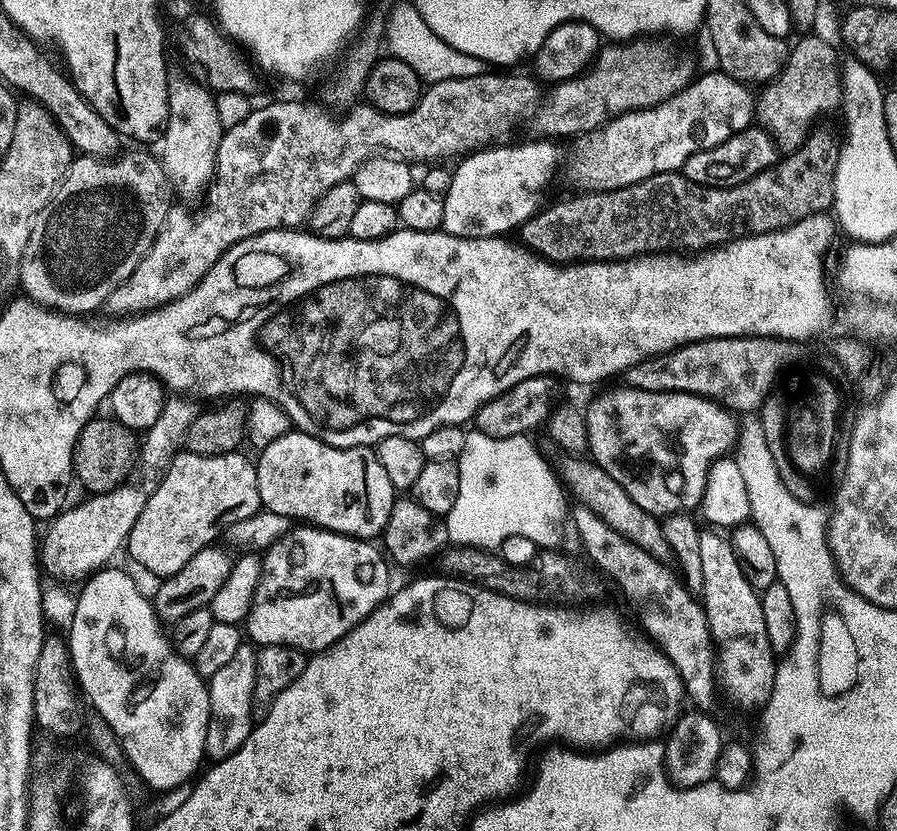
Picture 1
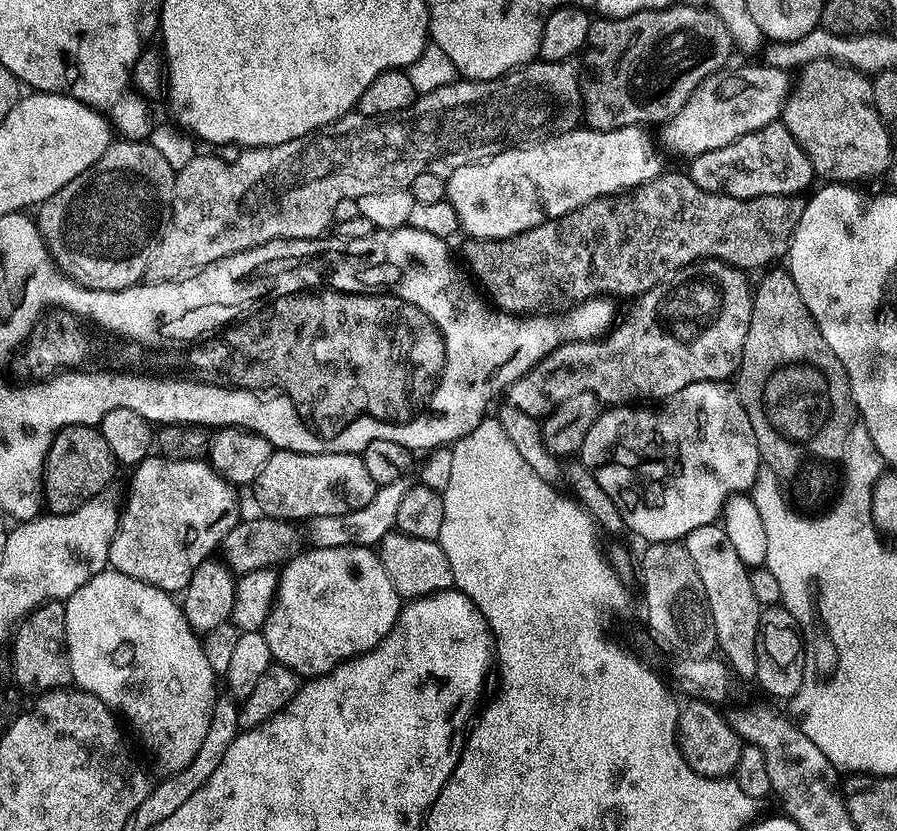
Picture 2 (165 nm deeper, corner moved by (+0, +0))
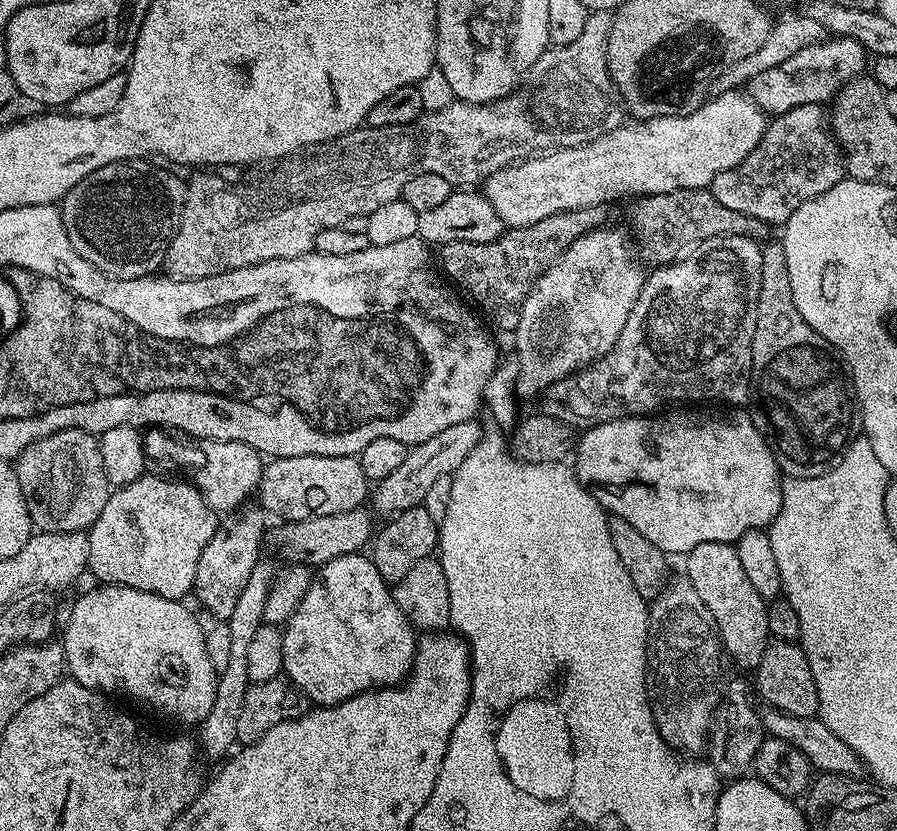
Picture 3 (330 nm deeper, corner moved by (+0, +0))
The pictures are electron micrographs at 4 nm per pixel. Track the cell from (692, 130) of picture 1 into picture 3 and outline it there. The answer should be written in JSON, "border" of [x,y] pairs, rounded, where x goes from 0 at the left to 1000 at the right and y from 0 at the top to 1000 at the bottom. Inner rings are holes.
{"border":[[[928,43],[890,60],[883,70],[876,70],[872,79],[845,89],[834,97],[832,106],[853,137],[866,141],[876,132],[885,132],[885,128],[926,122],[941,101],[960,90],[964,82],[965,64],[951,43]]]}

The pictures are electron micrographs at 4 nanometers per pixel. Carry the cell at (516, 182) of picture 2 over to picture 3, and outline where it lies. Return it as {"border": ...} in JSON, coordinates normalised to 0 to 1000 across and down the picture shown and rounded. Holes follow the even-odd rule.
{"border":[[[833,110],[804,111],[786,119],[783,129],[774,132],[767,140],[744,140],[742,142],[725,142],[712,147],[697,147],[690,154],[680,156],[652,173],[645,173],[639,178],[621,178],[613,183],[591,188],[588,193],[581,193],[574,197],[566,197],[563,202],[556,202],[551,211],[538,218],[537,235],[546,243],[546,248],[551,248],[551,253],[555,253],[555,262],[560,262],[563,272],[581,274],[582,272],[595,272],[595,267],[604,267],[604,262],[613,262],[623,255],[642,255],[645,250],[671,248],[676,241],[682,241],[689,236],[712,238],[728,236],[729,233],[742,233],[761,226],[788,227],[796,219],[796,214],[800,214],[800,209],[805,209],[805,205],[814,205],[818,200],[823,200],[823,195],[827,195],[827,190],[832,190],[832,185],[836,185],[836,181],[841,181],[841,176],[845,176],[845,171],[852,165],[852,159],[856,155],[857,148],[857,141],[844,128],[843,122]]]}

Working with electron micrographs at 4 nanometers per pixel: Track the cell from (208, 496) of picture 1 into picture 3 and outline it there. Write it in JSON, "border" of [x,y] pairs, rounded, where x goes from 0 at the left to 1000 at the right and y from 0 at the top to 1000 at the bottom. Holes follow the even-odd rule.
{"border":[[[162,570],[155,573],[149,580],[135,582],[122,596],[118,609],[114,609],[114,619],[103,629],[101,635],[97,637],[98,647],[98,688],[108,693],[111,703],[135,703],[149,710],[163,710],[167,715],[176,715],[181,720],[204,723],[205,716],[213,714],[219,706],[219,692],[221,691],[221,671],[225,671],[225,662],[230,662],[230,652],[239,647],[241,632],[243,629],[243,617],[225,599],[225,594],[219,588],[217,581],[210,580],[201,575],[188,575],[186,573],[175,573],[173,570]]]}

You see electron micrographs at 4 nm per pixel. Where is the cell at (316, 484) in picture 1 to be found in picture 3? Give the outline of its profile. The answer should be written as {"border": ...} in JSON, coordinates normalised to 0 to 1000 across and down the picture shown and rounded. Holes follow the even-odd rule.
{"border":[[[310,549],[295,557],[289,597],[289,605],[300,617],[303,615],[313,621],[313,627],[329,628],[359,619],[381,619],[402,610],[411,600],[412,580],[408,570],[404,570],[400,552],[395,549]]]}

